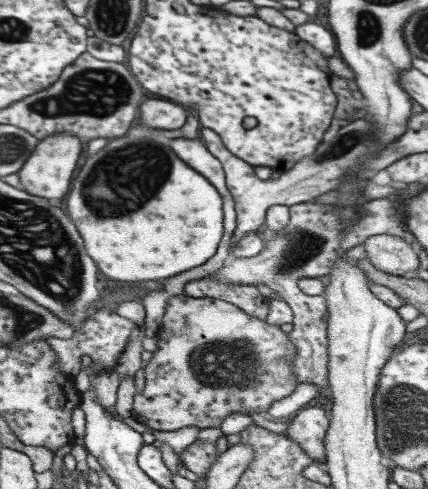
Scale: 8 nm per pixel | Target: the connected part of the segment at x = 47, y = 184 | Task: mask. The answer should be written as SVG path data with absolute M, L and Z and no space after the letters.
M55 133L40 139L33 158L29 158L29 162L25 162L24 168L18 173L19 182L25 190L29 190L29 194L37 194L43 198L63 198L71 188L71 180L81 160L81 154L83 140L77 135Z

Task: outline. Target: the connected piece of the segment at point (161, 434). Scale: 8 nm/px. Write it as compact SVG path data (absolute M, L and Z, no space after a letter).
M123 417L122 422L129 424L133 430L137 430L141 434L146 434L149 439L167 443L179 458L181 452L196 440L195 438L200 430L198 426L189 426L189 428L181 428L181 430L171 430L171 432L166 430L153 430L133 417Z

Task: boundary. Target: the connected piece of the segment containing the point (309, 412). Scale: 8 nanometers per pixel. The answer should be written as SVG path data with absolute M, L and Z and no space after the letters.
M310 404L301 409L289 424L284 434L301 443L301 447L309 453L315 464L327 464L325 437L329 434L332 420L319 404Z

